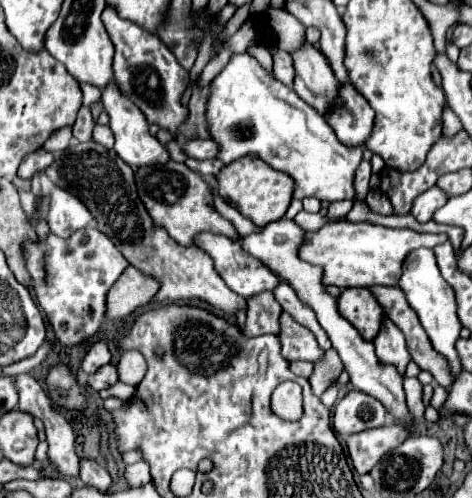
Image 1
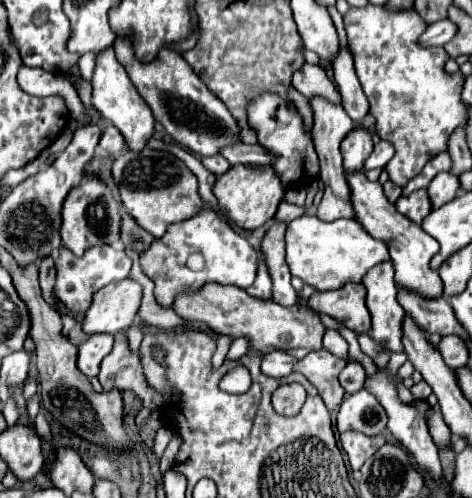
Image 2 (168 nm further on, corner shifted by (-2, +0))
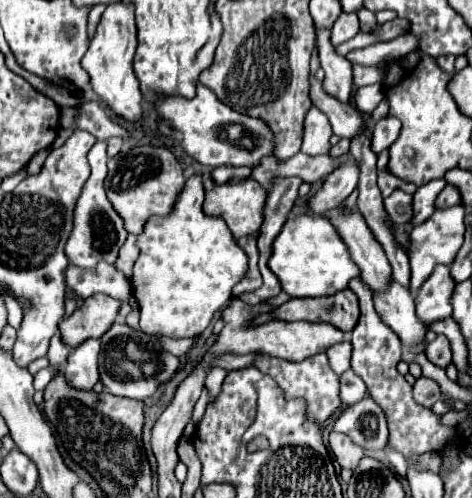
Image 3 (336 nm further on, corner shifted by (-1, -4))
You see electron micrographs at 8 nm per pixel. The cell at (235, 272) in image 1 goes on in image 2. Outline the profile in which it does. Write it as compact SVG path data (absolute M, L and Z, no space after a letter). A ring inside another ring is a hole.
M211 208L187 222L171 224L167 234L141 254L143 272L155 282L155 298L161 306L171 306L183 288L199 288L205 282L249 288L257 278L257 250Z

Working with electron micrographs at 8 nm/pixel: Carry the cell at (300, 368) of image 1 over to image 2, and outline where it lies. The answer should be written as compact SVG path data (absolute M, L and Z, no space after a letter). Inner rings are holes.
M273 350L269 354L265 354L263 362L261 362L261 370L265 376L273 376L273 378L283 378L289 376L293 372L293 366L297 364L295 356L283 354L281 350Z

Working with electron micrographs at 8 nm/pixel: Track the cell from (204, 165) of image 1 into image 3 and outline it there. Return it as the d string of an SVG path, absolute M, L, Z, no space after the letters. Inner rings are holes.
M220 166L220 168L214 168L212 170L212 180L216 184L226 184L228 180L234 180L234 178L250 178L252 176L252 170L250 168L234 168L234 166Z

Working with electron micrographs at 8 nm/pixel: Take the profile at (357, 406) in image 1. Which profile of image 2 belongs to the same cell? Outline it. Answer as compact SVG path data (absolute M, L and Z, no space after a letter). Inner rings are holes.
M359 390L355 394L345 396L339 414L337 414L337 430L357 430L367 436L383 434L387 428L385 410L379 406L375 396L367 394L367 390Z

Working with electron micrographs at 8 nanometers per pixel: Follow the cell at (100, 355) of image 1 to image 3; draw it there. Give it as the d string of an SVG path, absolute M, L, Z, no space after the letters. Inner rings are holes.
M84 340L74 348L74 352L70 352L64 376L72 388L92 390L98 382L98 352L100 340Z

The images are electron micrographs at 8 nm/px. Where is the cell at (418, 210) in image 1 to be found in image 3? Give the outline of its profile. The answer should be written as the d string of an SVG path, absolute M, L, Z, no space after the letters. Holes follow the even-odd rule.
M394 190L394 194L390 194L386 200L384 200L384 206L386 206L386 212L390 216L390 220L400 226L404 222L410 220L410 202L412 202L412 196L402 192L402 190Z

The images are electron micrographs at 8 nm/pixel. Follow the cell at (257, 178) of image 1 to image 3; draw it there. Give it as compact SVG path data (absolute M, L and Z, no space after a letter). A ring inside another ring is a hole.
M246 178L214 186L206 192L202 208L208 216L222 218L234 240L240 240L260 230L262 198L266 198L266 190L256 180Z

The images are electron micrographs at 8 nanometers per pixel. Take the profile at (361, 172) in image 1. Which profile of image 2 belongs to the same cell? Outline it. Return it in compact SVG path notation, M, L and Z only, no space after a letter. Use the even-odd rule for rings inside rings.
M379 140L377 144L375 144L375 150L373 150L373 154L365 160L365 166L363 166L363 170L373 170L373 168L383 168L389 160L391 160L391 156L393 156L393 146L391 144L387 144L387 142L383 142L383 140Z

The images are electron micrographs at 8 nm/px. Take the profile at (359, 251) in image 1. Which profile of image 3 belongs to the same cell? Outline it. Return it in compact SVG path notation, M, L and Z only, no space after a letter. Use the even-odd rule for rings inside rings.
M304 214L294 220L286 220L280 234L272 242L272 256L268 268L280 280L282 292L290 298L300 296L322 296L336 294L342 288L348 288L350 278L358 276L358 266L350 260L346 244L338 238L338 232L324 216Z

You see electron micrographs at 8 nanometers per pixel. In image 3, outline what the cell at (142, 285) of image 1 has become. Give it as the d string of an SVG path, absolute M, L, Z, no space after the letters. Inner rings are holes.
M96 294L90 296L78 306L70 316L66 316L58 330L62 336L62 342L70 348L76 348L88 338L100 338L110 324L114 322L122 302L116 302L110 296Z

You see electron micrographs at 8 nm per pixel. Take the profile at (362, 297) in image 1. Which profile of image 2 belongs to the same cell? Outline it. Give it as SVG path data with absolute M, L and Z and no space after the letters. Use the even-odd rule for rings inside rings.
M347 284L331 292L315 292L309 298L309 306L315 312L323 312L357 334L371 332L371 314L365 306L365 286L363 284Z

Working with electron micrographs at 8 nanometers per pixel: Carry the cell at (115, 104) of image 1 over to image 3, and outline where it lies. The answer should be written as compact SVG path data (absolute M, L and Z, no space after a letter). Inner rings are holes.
M112 2L106 6L100 24L96 28L96 36L90 42L82 58L84 70L92 78L94 92L106 102L106 106L120 114L122 118L136 122L142 114L142 94L138 88L138 78L132 70L132 58L136 52L136 24L134 24L134 6L124 2Z

